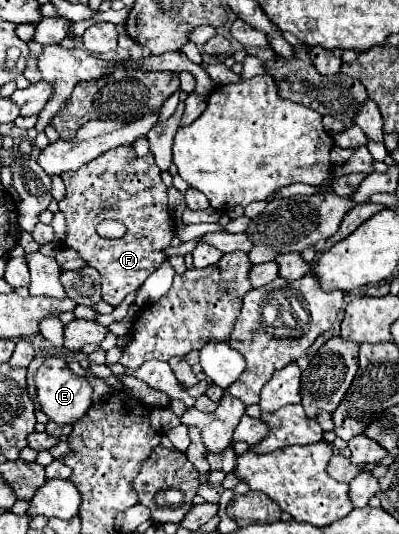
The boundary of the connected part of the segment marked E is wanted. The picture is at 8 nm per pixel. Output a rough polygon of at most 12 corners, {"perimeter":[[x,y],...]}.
{"perimeter":[[63,358],[35,374],[41,412],[75,424],[91,406],[91,384]]}

